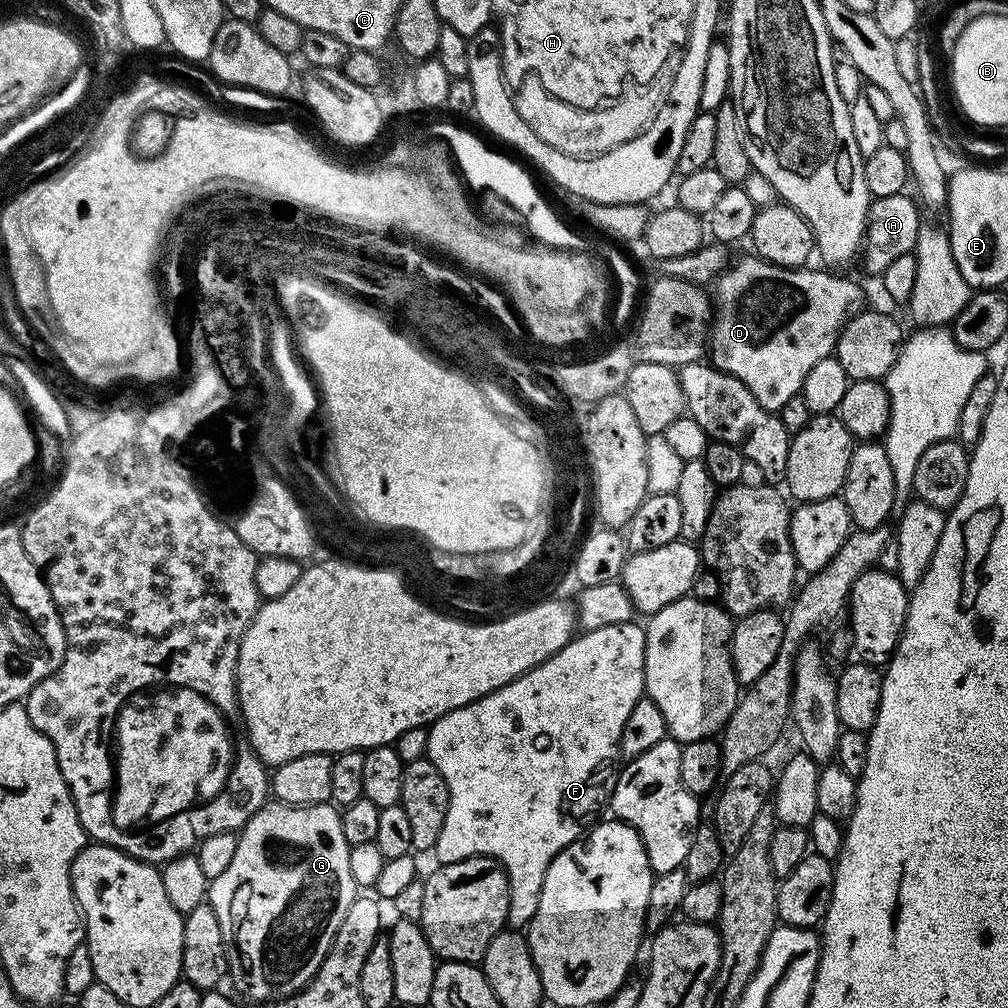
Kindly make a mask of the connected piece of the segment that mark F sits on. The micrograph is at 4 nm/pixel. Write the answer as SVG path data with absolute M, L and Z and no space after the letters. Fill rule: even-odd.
M639 623L619 624L618 626L602 626L602 630L584 632L569 640L568 645L558 650L546 662L529 672L523 672L517 680L511 680L506 686L496 688L490 694L478 698L461 708L450 710L444 716L438 717L428 728L428 754L426 759L438 766L442 778L446 778L446 786L450 790L450 810L446 810L446 822L442 826L442 834L434 849L434 856L440 864L449 864L465 860L471 856L492 856L508 875L510 886L510 906L508 907L508 924L513 929L520 930L531 924L538 910L538 902L542 898L542 882L546 882L546 870L550 870L550 862L566 846L581 839L593 824L597 823L600 811L609 807L612 791L618 775L618 760L620 756L620 739L622 725L634 710L634 702L645 695L644 691L644 633L645 629Z

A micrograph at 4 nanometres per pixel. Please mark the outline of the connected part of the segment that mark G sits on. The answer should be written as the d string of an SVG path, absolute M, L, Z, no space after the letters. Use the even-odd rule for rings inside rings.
M268 802L244 823L244 827L239 829L238 835L240 841L238 850L234 853L234 859L230 861L230 867L219 878L214 878L209 883L206 900L212 905L214 914L218 914L218 927L222 930L230 984L232 980L233 986L248 1000L261 1000L261 1002L284 1000L287 996L293 996L295 992L302 991L315 978L316 972L322 966L322 962L338 934L338 926L342 926L342 918L346 918L346 910L350 910L350 906L356 901L358 895L354 878L350 878L350 848L346 837L342 835L340 812L331 803L294 806L293 804Z

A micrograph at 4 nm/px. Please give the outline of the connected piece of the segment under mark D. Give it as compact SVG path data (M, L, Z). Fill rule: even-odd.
M755 254L744 256L736 268L729 266L716 277L710 299L714 315L710 321L711 363L730 373L758 398L768 412L779 413L792 396L801 395L806 374L822 358L833 355L840 332L859 312L865 311L863 292L855 279L831 276L828 272L811 272L811 267L783 268L770 264Z

